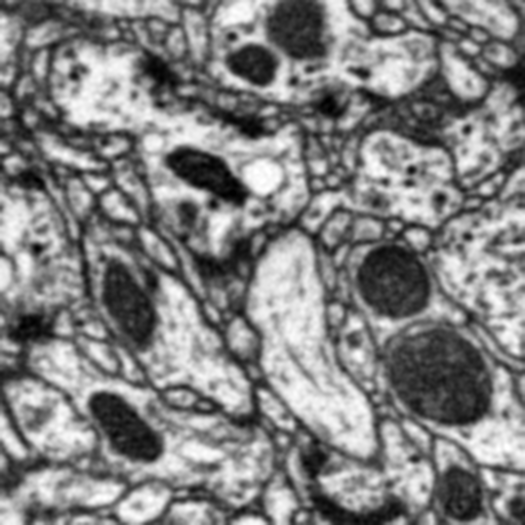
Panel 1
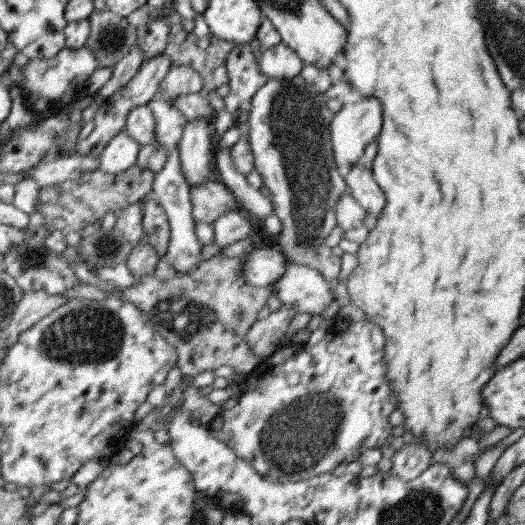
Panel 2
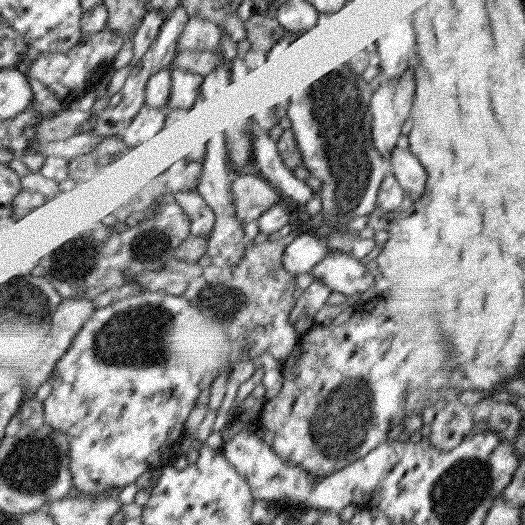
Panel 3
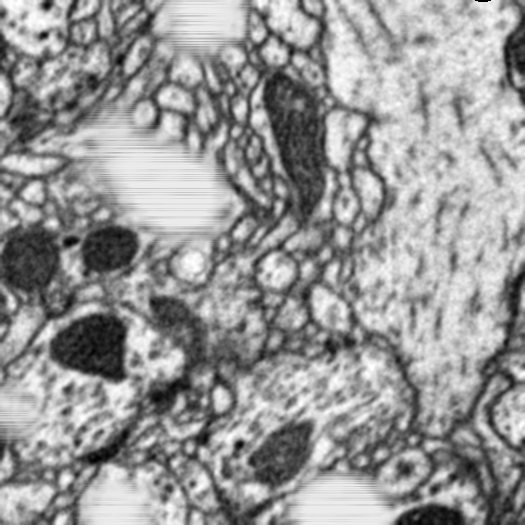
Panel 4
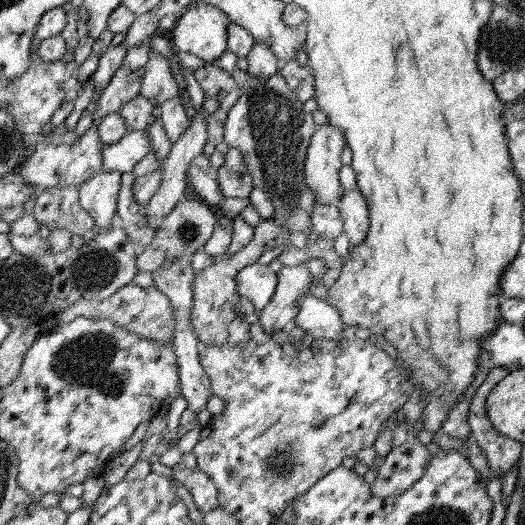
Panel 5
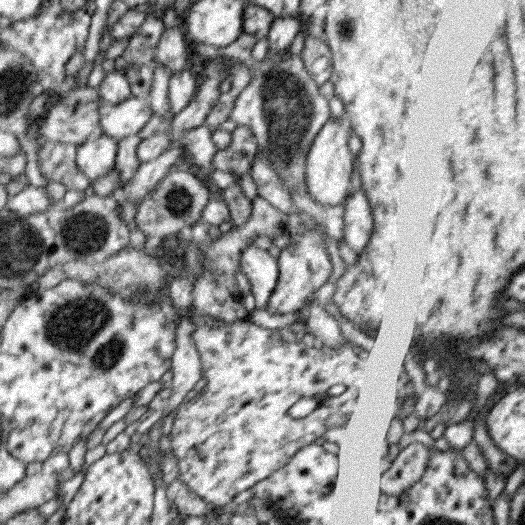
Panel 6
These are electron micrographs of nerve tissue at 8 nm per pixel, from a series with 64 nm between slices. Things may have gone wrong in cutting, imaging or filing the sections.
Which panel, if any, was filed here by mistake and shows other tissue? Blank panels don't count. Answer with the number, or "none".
1

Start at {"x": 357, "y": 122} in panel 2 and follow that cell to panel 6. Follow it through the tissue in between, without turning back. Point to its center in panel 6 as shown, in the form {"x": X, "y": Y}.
{"x": 328, "y": 166}

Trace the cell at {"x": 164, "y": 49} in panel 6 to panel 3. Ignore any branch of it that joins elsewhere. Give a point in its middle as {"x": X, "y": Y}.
{"x": 198, "y": 36}

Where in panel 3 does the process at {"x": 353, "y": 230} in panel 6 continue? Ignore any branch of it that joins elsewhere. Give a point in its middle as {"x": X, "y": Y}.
{"x": 407, "y": 170}

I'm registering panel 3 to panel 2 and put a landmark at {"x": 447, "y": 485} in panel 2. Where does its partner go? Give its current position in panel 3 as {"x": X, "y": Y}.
{"x": 489, "y": 453}

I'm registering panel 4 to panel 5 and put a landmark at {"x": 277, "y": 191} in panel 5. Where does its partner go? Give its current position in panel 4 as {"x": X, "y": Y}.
{"x": 296, "y": 172}

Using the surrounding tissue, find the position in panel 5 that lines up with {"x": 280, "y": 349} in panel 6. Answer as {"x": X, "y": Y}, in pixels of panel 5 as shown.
{"x": 287, "y": 358}

